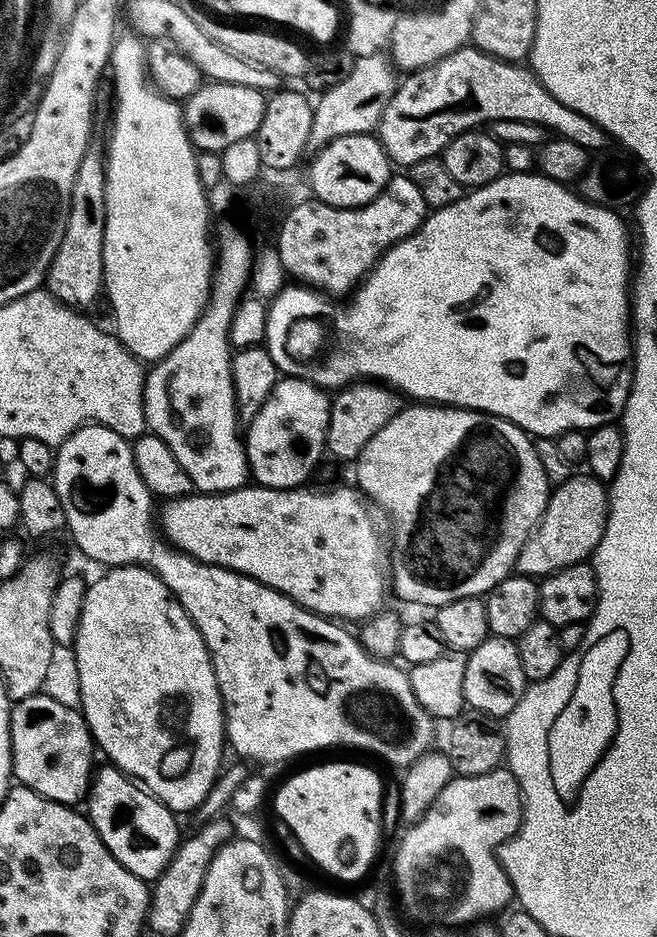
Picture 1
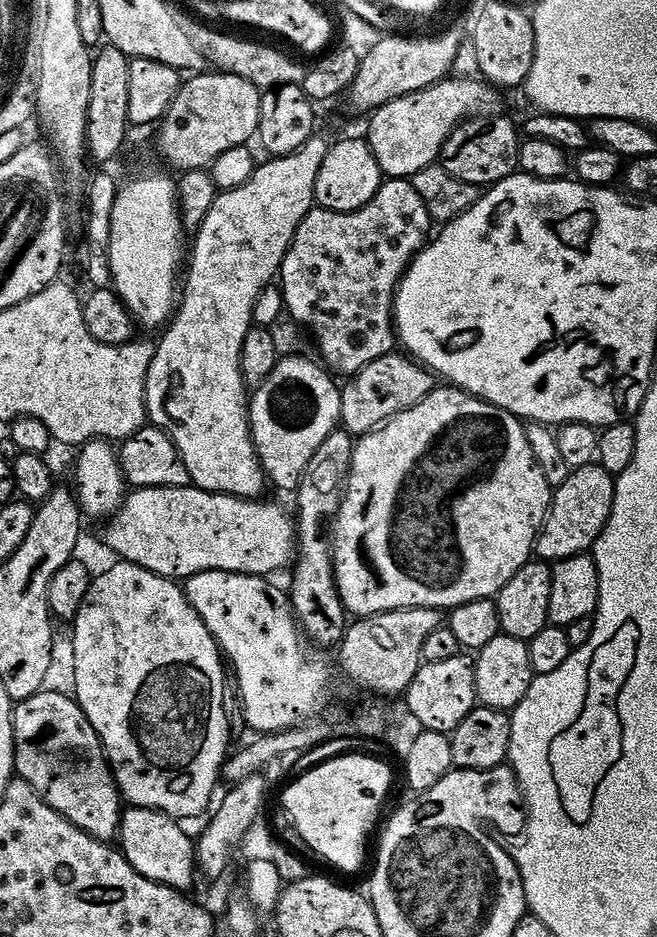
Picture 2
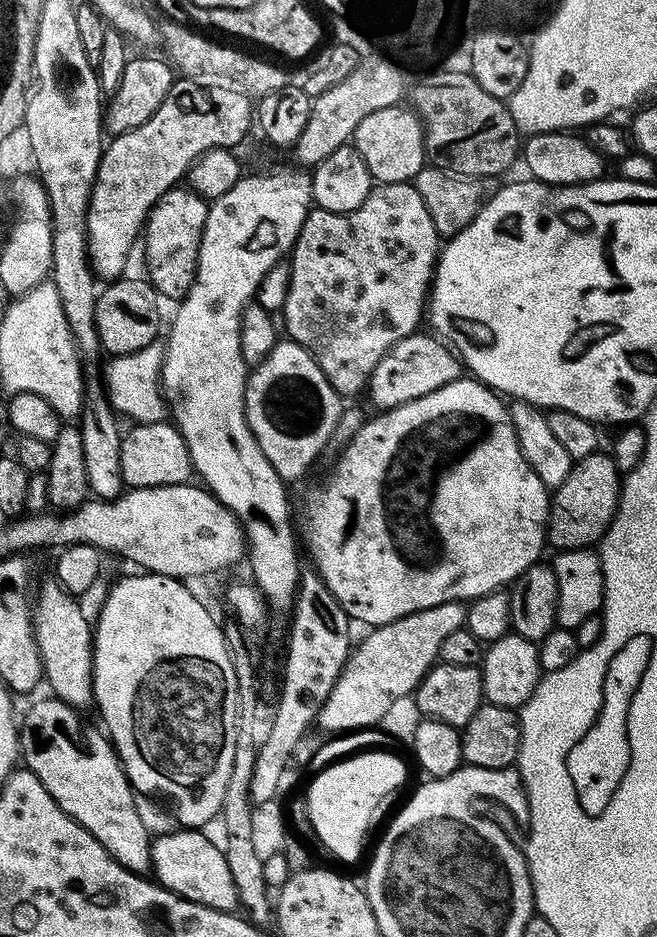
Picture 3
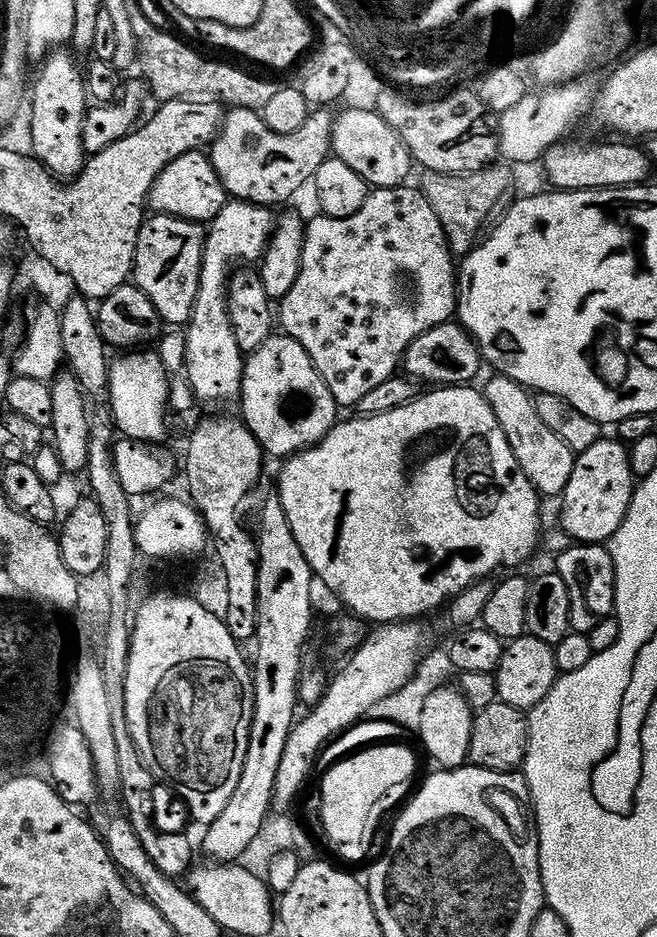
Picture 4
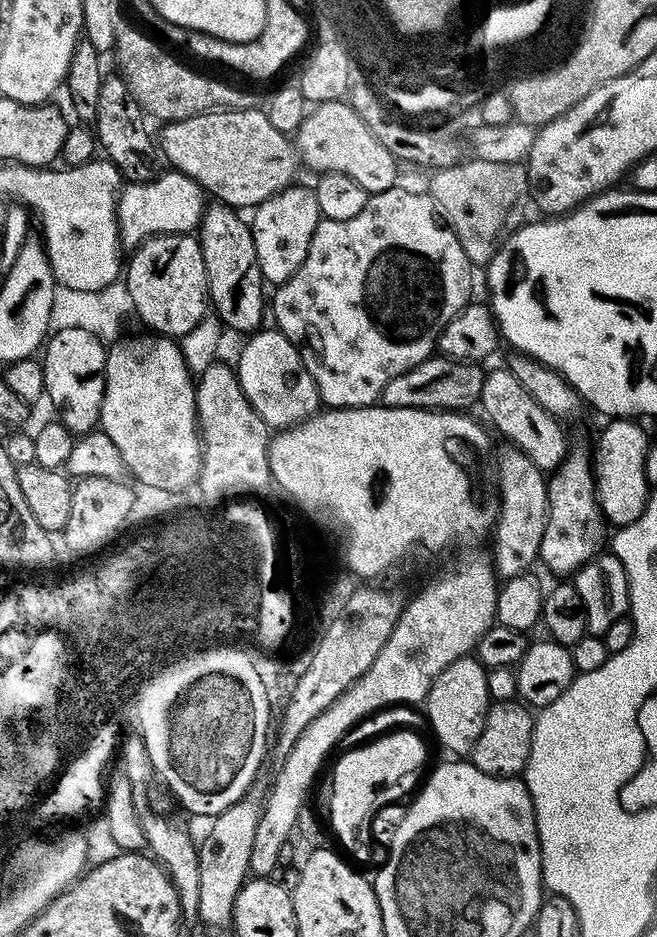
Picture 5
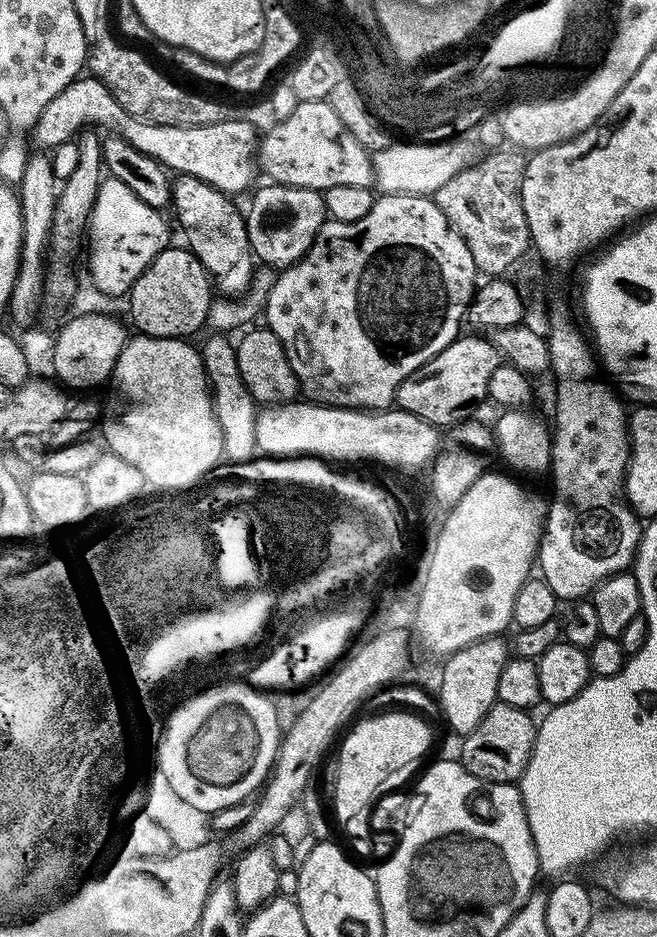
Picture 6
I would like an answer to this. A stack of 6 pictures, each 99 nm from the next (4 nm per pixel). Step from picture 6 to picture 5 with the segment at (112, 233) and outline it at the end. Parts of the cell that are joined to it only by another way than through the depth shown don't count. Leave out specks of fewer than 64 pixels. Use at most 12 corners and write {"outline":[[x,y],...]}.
{"outline":[[175,170],[125,183],[120,242],[199,229],[206,193]]}

